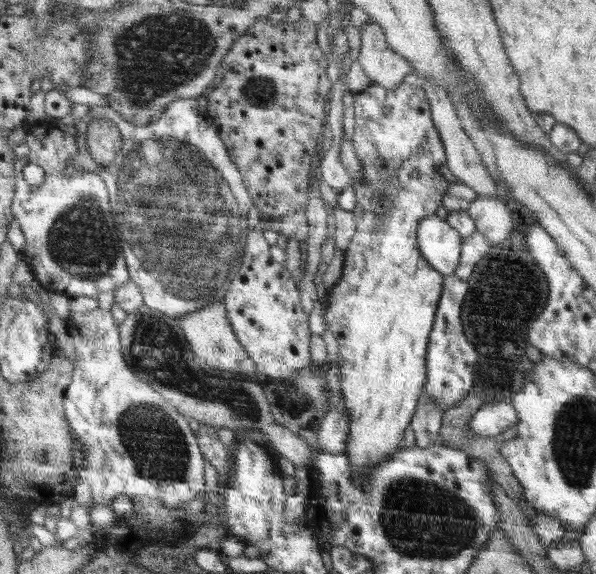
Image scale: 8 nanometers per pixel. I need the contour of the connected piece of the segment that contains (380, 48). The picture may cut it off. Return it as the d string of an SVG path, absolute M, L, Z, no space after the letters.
M369 21L367 25L359 27L359 35L361 49L357 61L361 63L363 73L371 79L371 83L395 91L403 83L403 77L415 71L413 65L389 47L381 25Z

